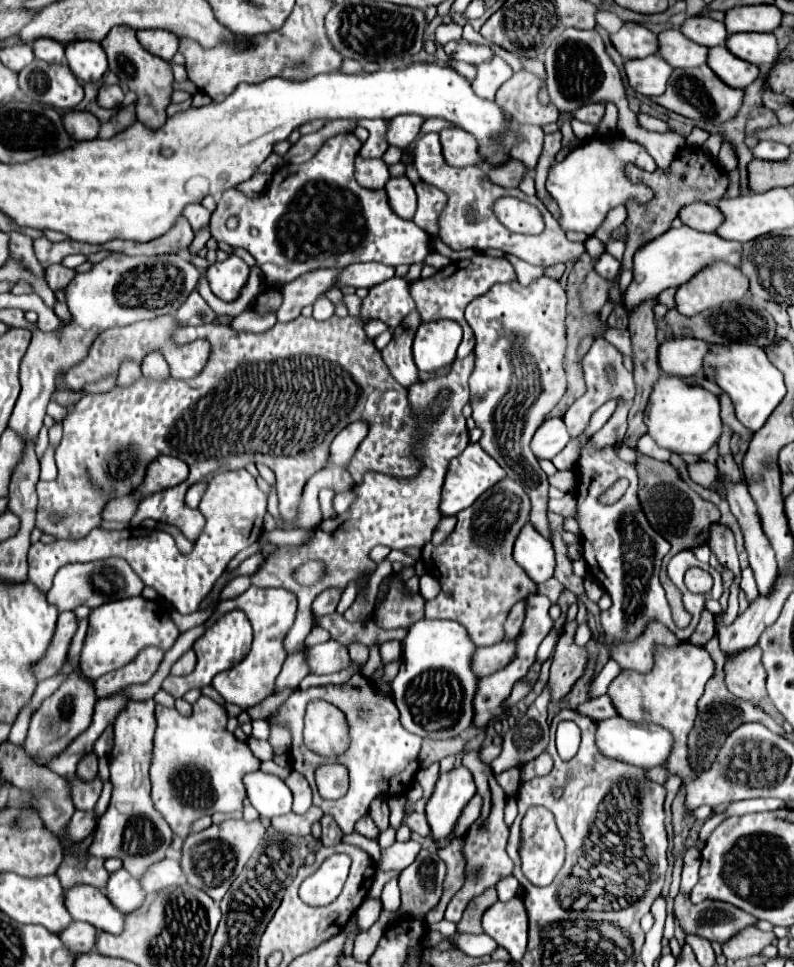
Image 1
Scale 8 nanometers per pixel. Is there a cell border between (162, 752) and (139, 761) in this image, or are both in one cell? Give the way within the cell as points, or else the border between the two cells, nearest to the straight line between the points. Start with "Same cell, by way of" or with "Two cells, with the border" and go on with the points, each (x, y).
Two cells, with the border (156, 705), (155, 717), (157, 728), (154, 734), (150, 782), (152, 783), (152, 802), (155, 809), (159, 812)

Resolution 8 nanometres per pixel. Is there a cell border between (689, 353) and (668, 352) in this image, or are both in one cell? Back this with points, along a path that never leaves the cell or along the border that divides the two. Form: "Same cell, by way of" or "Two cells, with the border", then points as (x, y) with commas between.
Same cell, by way of (680, 357)

